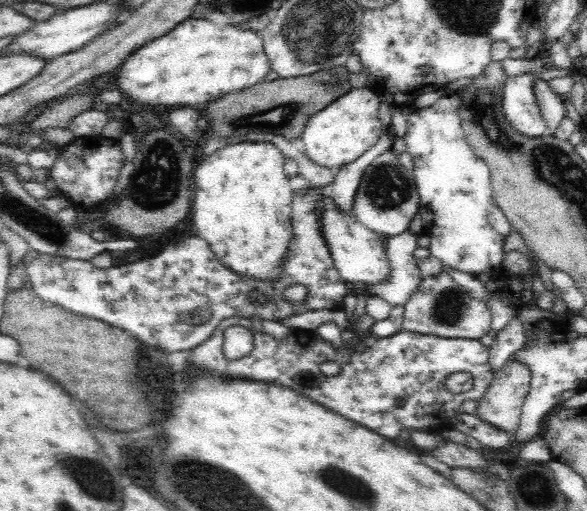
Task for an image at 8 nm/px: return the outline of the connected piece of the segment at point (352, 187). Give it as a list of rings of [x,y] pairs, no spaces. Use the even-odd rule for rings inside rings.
[[[383,131],[375,145],[359,157],[359,159],[344,165],[335,171],[334,185],[328,189],[328,194],[333,198],[337,209],[352,211],[353,196],[357,193],[361,178],[369,164],[379,155],[391,151],[394,140],[389,137],[387,131]]]

